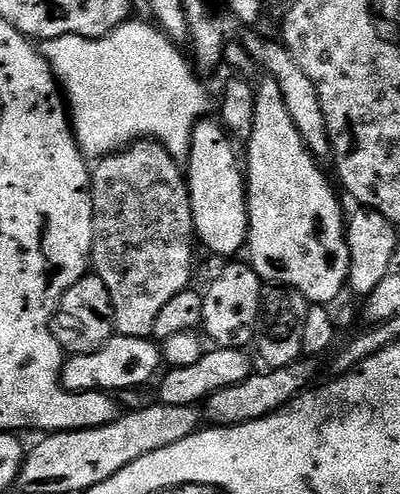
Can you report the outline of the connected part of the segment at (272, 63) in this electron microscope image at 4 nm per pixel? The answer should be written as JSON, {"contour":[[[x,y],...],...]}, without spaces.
{"contour":[[[257,32],[246,33],[249,34],[245,38],[246,52],[279,84],[287,112],[291,112],[291,120],[295,120],[295,128],[299,128],[299,136],[303,136],[305,147],[312,152],[314,158],[328,159],[333,153],[333,145],[327,130],[327,116],[323,114],[323,104],[319,102],[319,91],[315,89],[315,84],[307,77],[307,72],[299,68],[299,60],[295,60],[295,56],[291,56],[291,52],[280,41],[264,42],[259,35],[253,33]]]}

